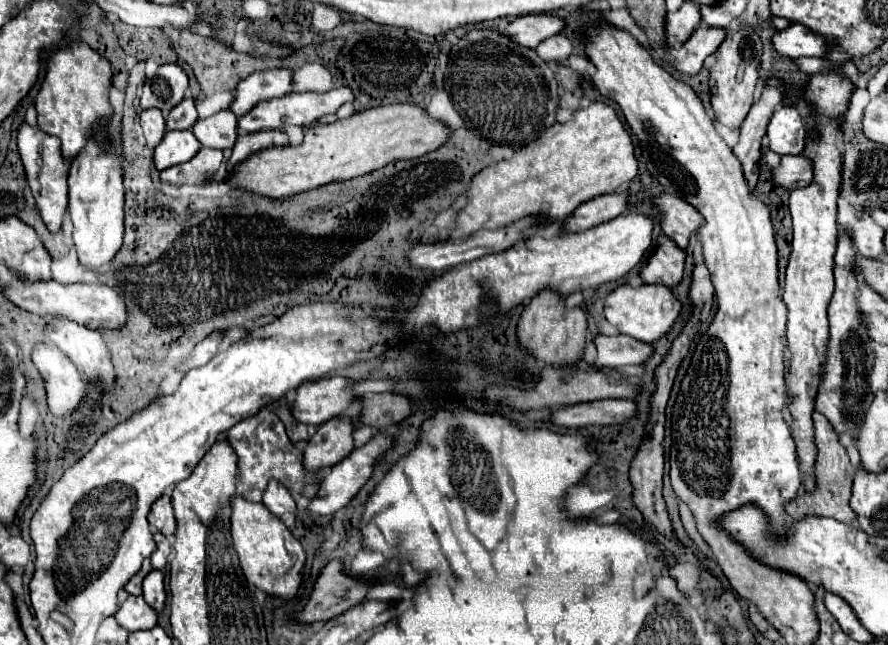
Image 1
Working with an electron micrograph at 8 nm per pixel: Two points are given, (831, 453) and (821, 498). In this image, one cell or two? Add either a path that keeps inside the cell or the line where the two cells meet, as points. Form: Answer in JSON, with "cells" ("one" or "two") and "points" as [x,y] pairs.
{"cells":"one","points":[[829,476]]}

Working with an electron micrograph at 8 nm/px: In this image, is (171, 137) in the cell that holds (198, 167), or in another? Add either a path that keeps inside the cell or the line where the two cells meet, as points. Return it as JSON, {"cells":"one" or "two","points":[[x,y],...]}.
{"cells":"two","points":[[161,172],[190,161],[203,146]]}

